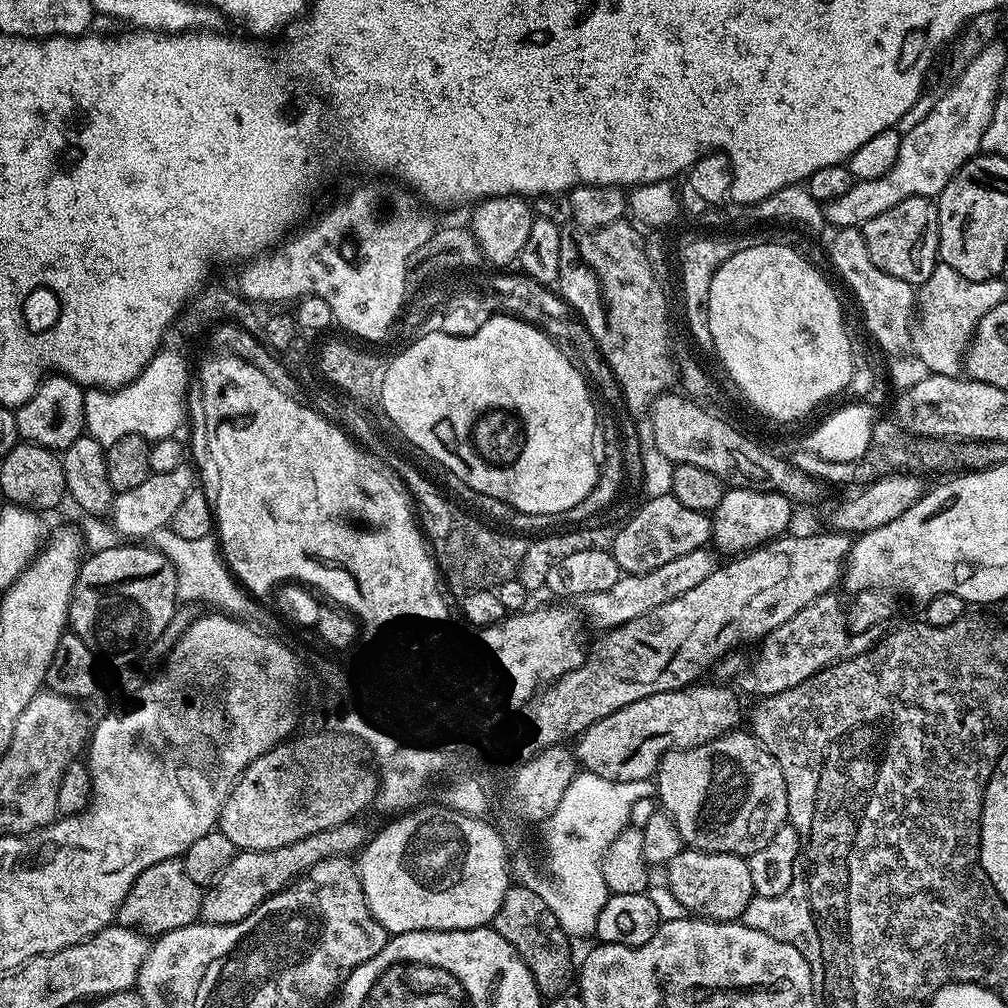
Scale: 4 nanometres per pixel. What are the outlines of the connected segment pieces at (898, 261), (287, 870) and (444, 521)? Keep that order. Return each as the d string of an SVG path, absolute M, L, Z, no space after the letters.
M927 196L906 198L906 202L890 206L890 210L878 214L878 218L870 218L870 222L864 224L862 231L866 250L878 270L913 286L924 284L926 278L930 278L940 254L940 227L936 206L937 201Z
M348 820L344 824L334 826L330 830L318 830L318 834L310 834L298 842L290 842L290 846L282 846L278 850L265 852L237 851L236 857L222 870L217 884L204 892L204 901L200 907L200 915L206 924L233 924L242 922L246 914L250 914L266 898L289 888L304 873L318 866L323 860L335 856L345 858L359 853L370 839L370 831L364 824L356 820Z
M400 464L400 471L396 476L401 472L404 472L403 487L414 497L424 539L428 542L439 575L447 591L453 592L453 597L474 594L474 590L495 590L502 582L513 579L519 573L520 563L522 558L526 558L529 545L523 535L507 536L504 532L495 532L487 523L472 524L468 516L460 516L456 508L448 508L448 504L444 504L444 500L440 500L440 496L436 496L436 492L432 492L432 488L428 488L428 484L424 484L424 480L420 480L416 472L412 472L412 468L404 468L404 464Z

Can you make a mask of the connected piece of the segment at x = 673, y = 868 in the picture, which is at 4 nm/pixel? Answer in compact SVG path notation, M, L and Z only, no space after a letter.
M685 850L678 854L666 866L668 872L668 888L672 896L684 908L689 908L691 915L705 920L719 920L721 922L736 922L746 910L746 906L753 898L752 883L750 882L750 866L747 859L734 856L731 852L698 852Z

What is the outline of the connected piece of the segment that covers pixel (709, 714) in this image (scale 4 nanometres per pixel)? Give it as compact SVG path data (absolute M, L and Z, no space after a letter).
M700 684L679 688L673 692L650 694L650 698L630 702L630 706L622 706L622 710L594 722L594 726L580 733L575 741L575 759L583 771L592 772L600 778L614 782L638 782L655 777L661 756L677 748L696 748L716 739L717 736L723 736L725 732L733 731L739 725L736 723L742 720L742 708L740 712L740 704L736 701L737 693L733 692L727 692L724 688L714 688L710 684Z

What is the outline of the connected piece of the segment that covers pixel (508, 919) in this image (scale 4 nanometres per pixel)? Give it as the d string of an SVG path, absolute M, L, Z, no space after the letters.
M521 886L508 887L502 898L502 906L498 906L498 914L494 914L490 926L498 934L502 934L502 938L506 938L506 942L510 942L510 946L514 946L514 950L530 970L534 982L540 987L541 997L559 998L569 991L570 952L568 944L570 944L570 938L563 932L553 911L550 910L549 906L546 906L545 902L542 902L541 898L538 898L537 894Z

